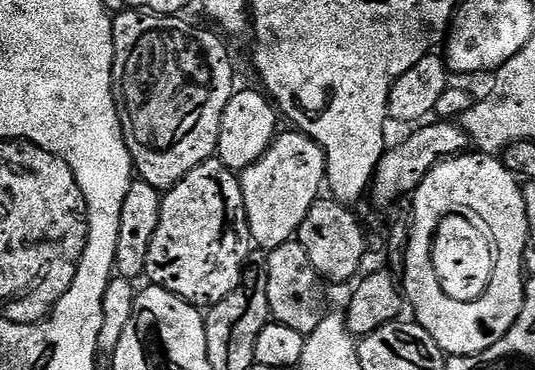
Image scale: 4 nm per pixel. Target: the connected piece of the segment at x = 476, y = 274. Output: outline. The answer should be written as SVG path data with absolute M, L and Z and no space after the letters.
M452 213L441 220L433 237L432 265L443 291L459 302L474 302L485 294L494 271L496 254L490 234L463 213Z

